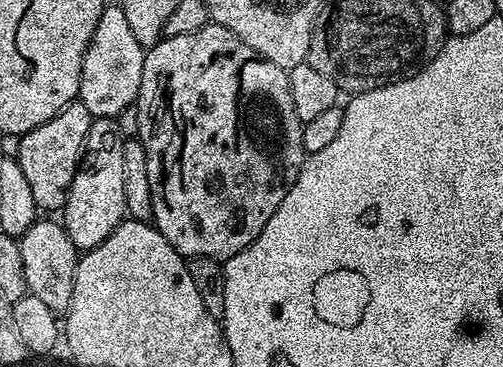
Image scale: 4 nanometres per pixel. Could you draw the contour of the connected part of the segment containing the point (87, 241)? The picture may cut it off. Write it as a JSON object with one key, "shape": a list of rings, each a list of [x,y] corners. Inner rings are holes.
{"shape":[[[93,118],[90,133],[84,142],[86,158],[70,185],[68,200],[62,212],[66,233],[81,252],[102,245],[102,241],[106,241],[106,237],[110,237],[110,233],[114,233],[114,229],[126,218],[126,173],[122,173],[125,138],[115,119]]]}

